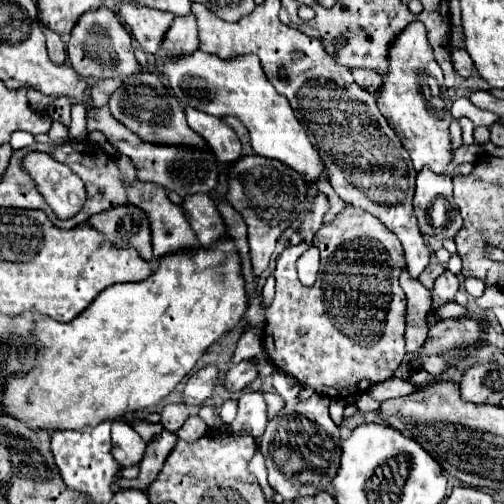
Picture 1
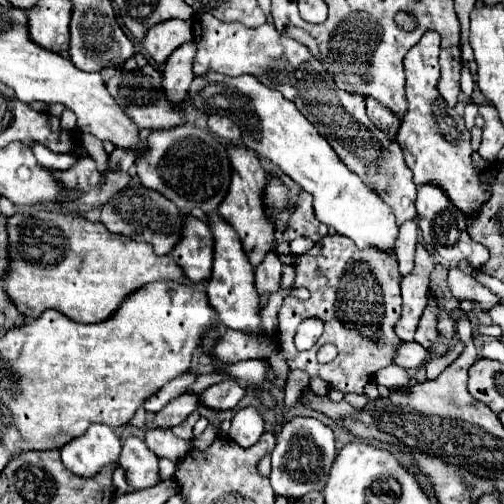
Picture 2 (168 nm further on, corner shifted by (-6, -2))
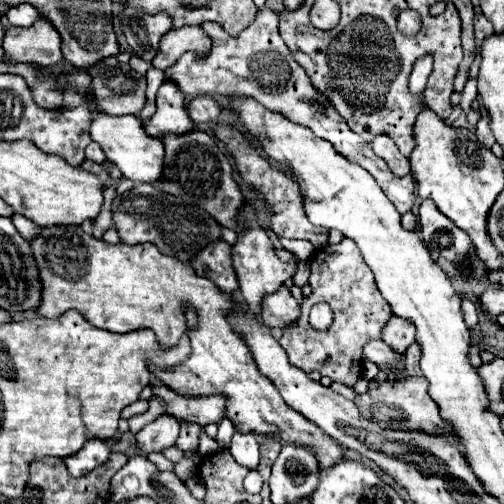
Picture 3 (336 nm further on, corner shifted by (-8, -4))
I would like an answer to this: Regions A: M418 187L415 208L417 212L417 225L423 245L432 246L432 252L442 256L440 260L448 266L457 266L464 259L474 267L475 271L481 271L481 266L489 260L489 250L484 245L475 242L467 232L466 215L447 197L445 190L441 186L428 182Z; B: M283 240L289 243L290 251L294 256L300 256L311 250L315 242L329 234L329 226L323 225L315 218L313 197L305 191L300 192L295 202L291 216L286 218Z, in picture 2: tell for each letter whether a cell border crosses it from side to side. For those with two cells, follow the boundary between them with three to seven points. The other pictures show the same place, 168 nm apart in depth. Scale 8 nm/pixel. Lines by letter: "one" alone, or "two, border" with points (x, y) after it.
A: one
B: two, border (288, 242), (295, 237), (308, 237), (314, 243)

